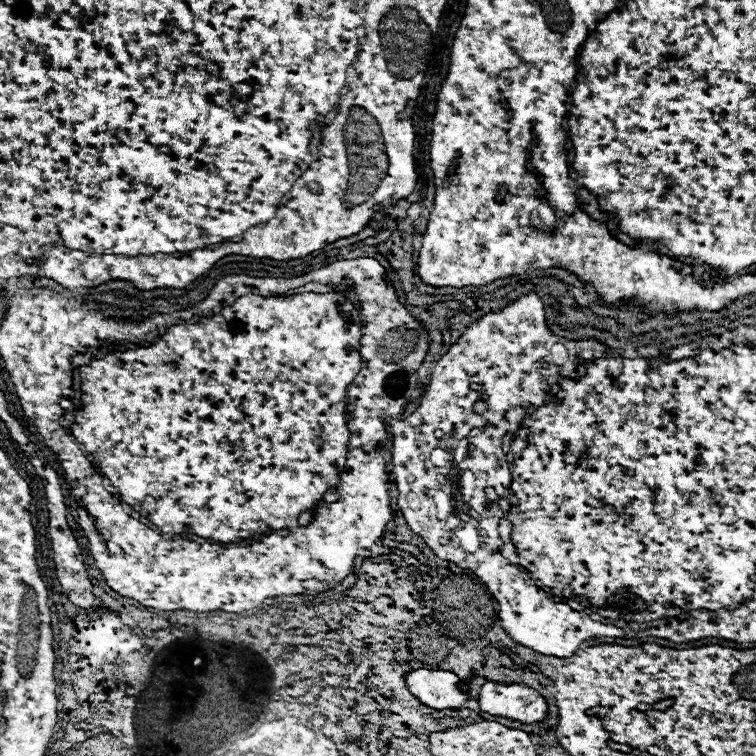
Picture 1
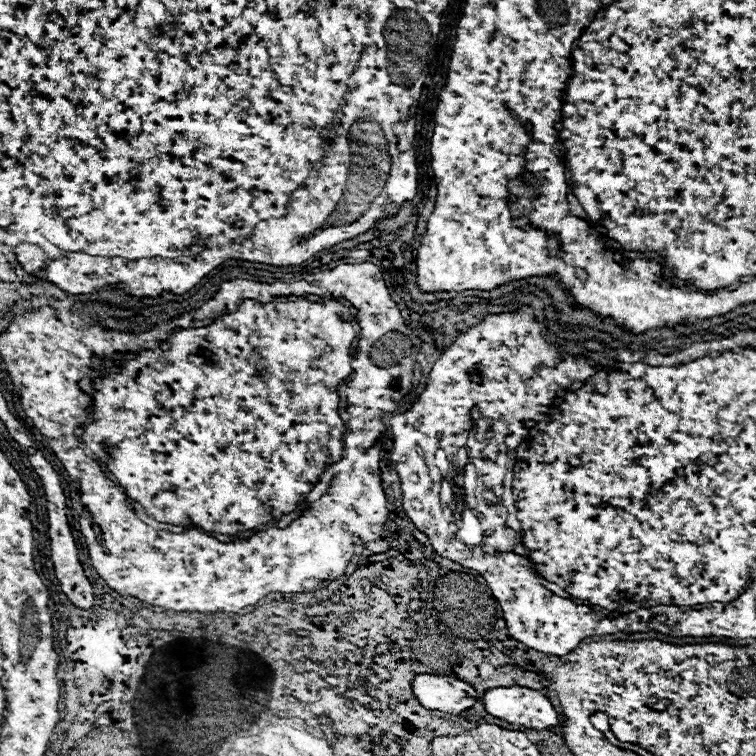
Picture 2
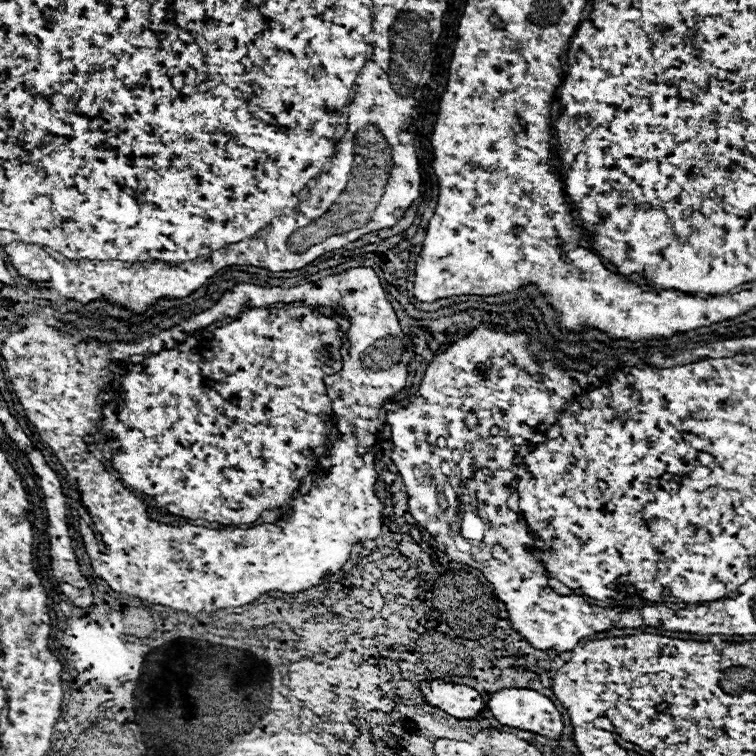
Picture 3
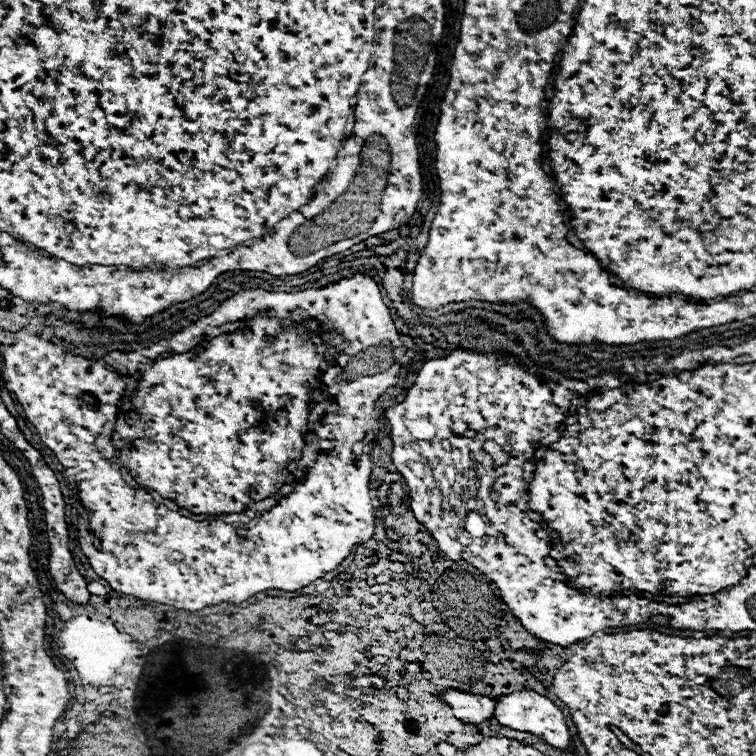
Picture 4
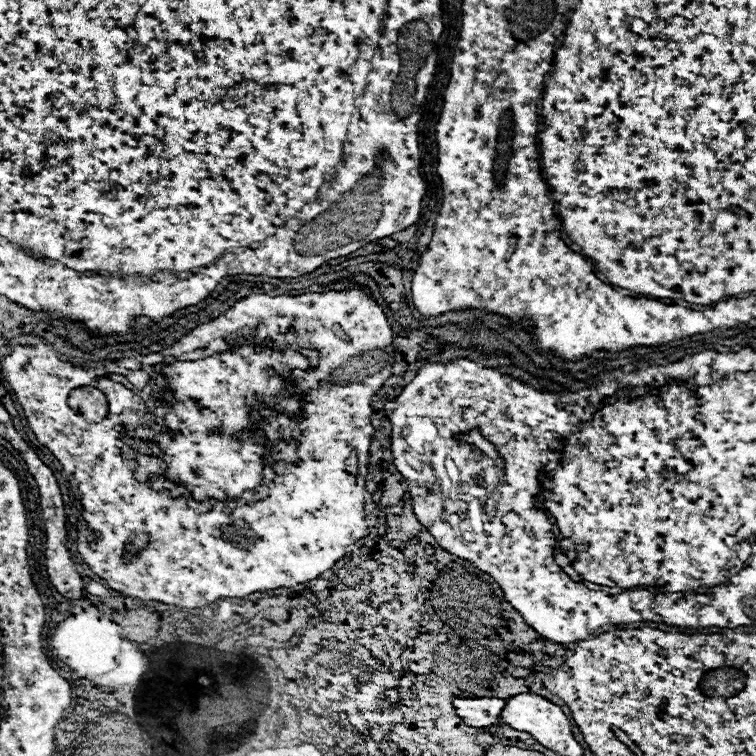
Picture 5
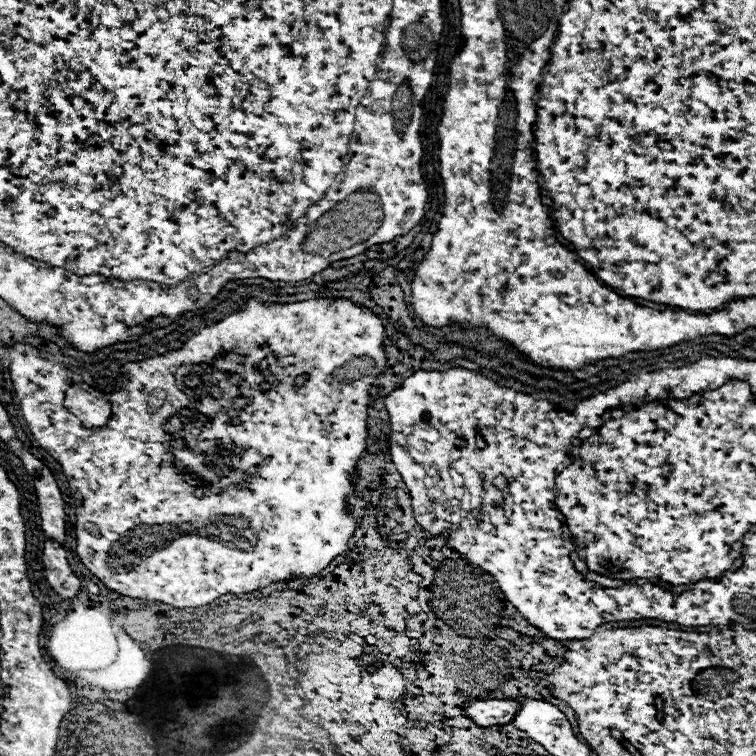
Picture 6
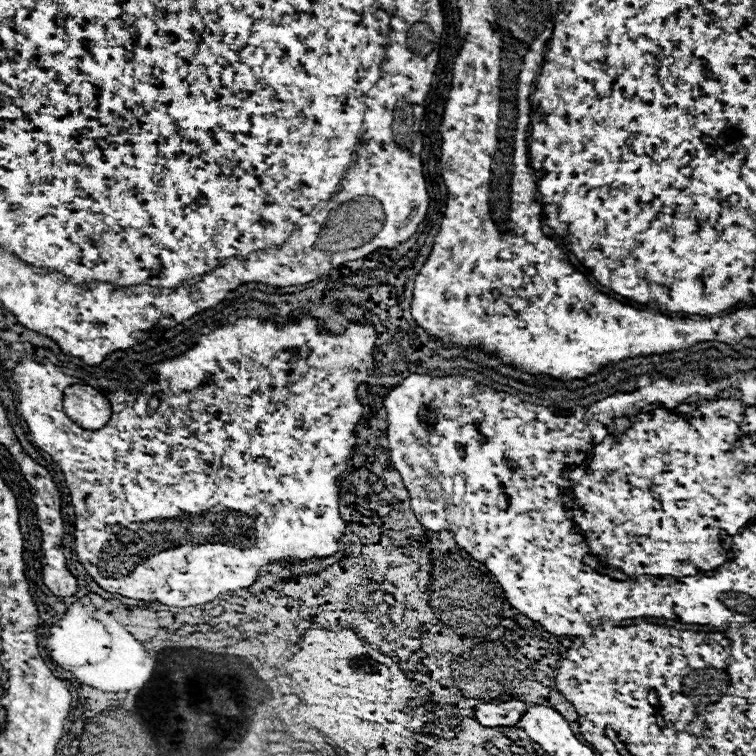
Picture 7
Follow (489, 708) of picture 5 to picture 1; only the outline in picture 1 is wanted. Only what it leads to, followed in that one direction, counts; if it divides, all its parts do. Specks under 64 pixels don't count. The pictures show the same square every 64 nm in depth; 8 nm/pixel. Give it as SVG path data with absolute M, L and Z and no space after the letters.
M412 670L406 684L424 706L434 710L458 710L470 700L464 682L446 670Z

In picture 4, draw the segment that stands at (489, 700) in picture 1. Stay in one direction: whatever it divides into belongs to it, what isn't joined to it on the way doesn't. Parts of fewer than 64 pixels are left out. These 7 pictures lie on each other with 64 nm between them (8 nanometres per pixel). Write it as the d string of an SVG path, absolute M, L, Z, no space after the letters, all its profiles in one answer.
M522 690L522 692L512 692L508 696L500 696L498 698L498 706L496 706L496 712L494 712L494 718L502 724L502 726L508 726L512 730L518 730L518 732L530 732L534 736L538 736L540 740L544 740L546 744L558 748L558 750L566 750L566 752L574 752L574 744L572 744L572 738L570 738L570 730L568 730L568 724L564 720L564 714L562 710L552 702L548 700L546 696L538 694L538 692L532 692L532 690Z

